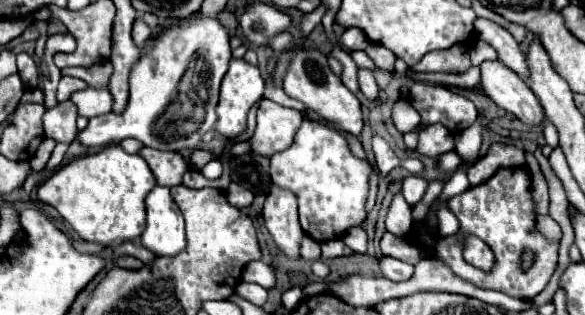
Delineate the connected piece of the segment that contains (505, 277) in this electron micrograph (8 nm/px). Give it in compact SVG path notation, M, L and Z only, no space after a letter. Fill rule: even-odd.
M506 167L498 169L488 181L466 189L464 193L450 197L446 207L458 217L460 229L454 235L440 237L430 235L426 227L420 223L414 223L408 239L412 237L418 241L424 251L434 253L444 265L452 269L452 273L460 279L466 279L474 283L480 289L494 289L502 291L516 299L534 299L550 281L550 277L556 271L558 265L558 241L548 241L548 237L536 227L538 219L538 207L532 197L532 175L530 169L524 167ZM468 235L478 235L488 247L494 251L494 265L490 271L480 271L464 261L464 241ZM524 251L532 251L534 259L532 265L526 269L524 263Z

